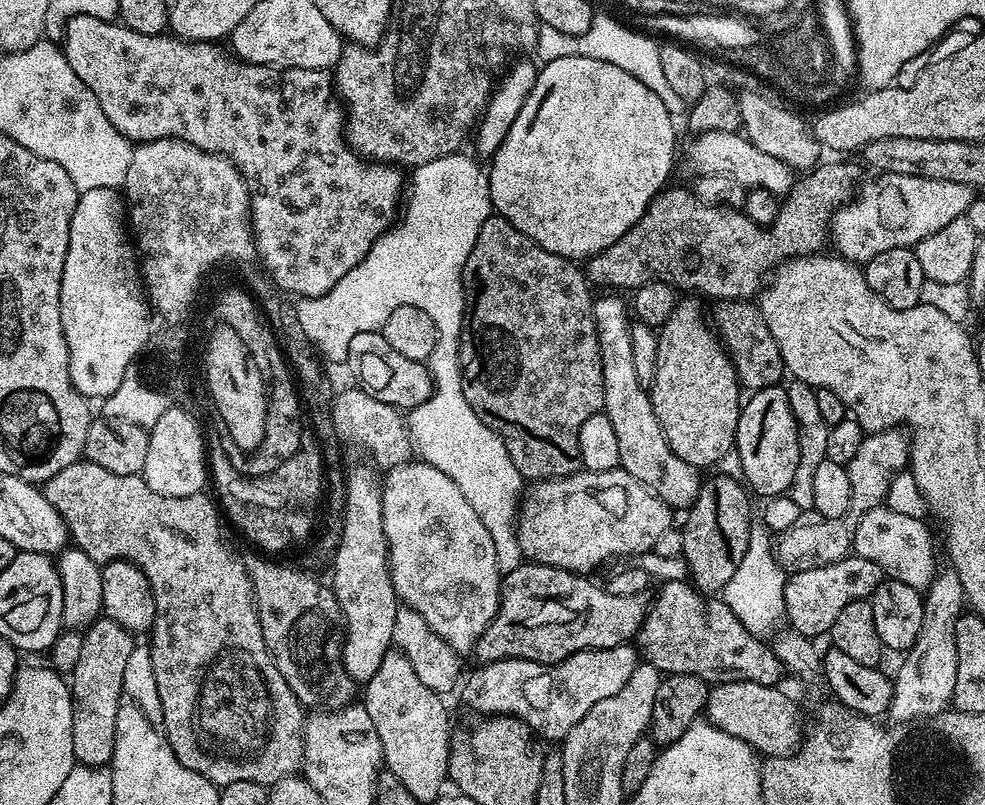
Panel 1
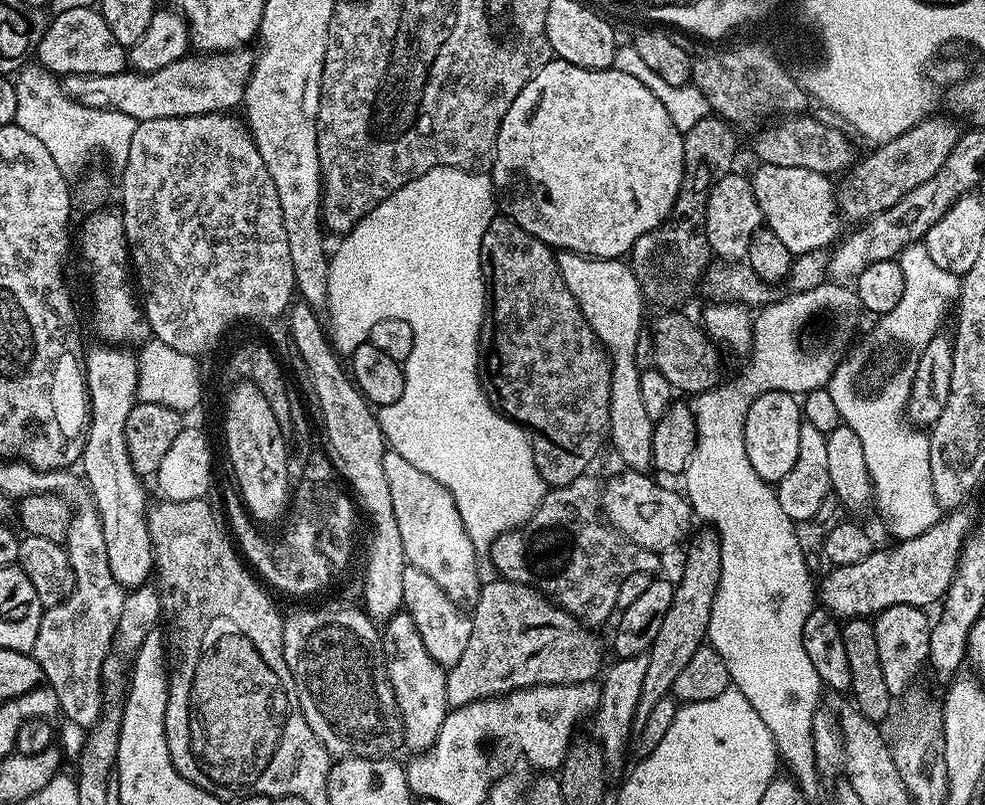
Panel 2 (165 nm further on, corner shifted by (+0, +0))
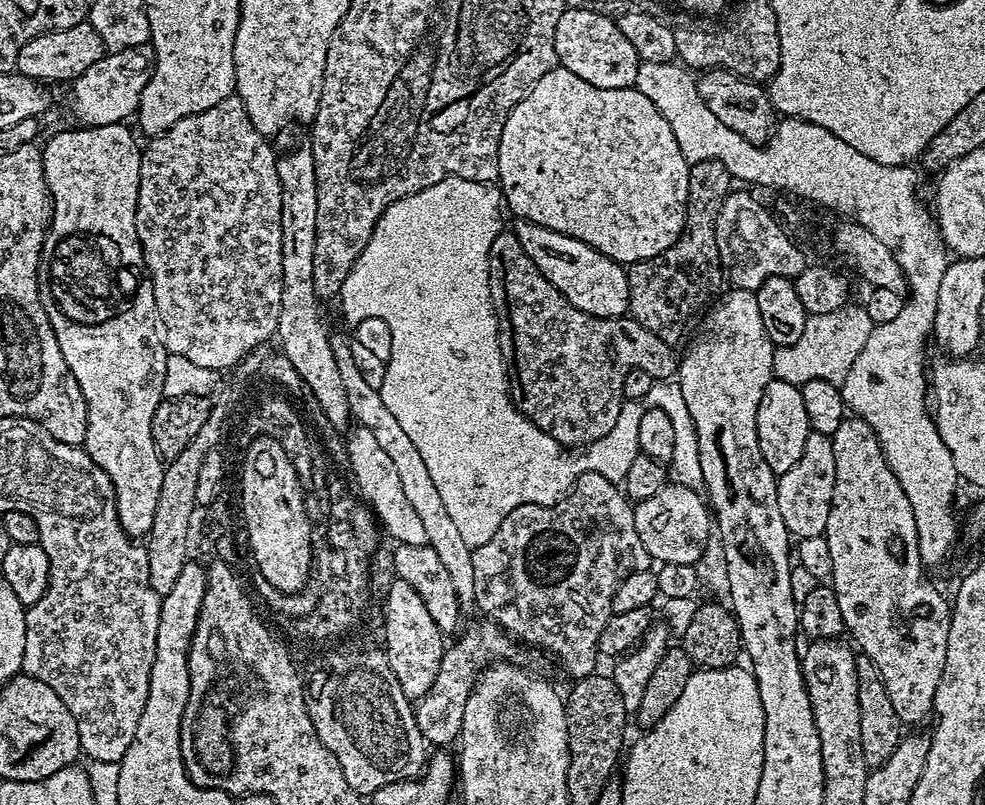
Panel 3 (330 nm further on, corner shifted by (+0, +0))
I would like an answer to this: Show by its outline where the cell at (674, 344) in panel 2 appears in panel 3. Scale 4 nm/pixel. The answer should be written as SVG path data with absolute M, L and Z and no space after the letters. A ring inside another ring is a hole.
M501 230L498 238L494 238L488 269L492 305L500 321L500 349L504 355L512 401L527 420L557 440L561 449L583 450L592 444L592 436L596 436L596 400L604 400L604 433L611 437L621 405L618 394L623 390L626 374L635 368L653 373L657 381L672 380L677 375L678 356L672 353L675 352L673 345L662 342L658 334L650 334L646 326L634 319L591 316L578 310L578 306L570 303L540 273L538 266L534 266L526 250L522 250L515 231Z

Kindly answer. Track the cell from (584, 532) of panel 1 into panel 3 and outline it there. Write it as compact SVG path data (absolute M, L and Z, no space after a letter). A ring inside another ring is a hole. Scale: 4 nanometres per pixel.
M675 482L665 483L663 490L650 498L639 501L634 507L634 526L638 526L638 538L642 538L642 546L652 556L653 561L660 564L682 562L699 565L704 551L708 548L708 535L713 535L714 520L710 515L709 505L705 497L697 489L687 488Z

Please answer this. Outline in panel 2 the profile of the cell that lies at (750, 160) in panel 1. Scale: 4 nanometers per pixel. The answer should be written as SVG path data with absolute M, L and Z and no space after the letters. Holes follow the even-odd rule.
M760 164L757 169L756 173L751 173L750 179L754 196L758 198L763 223L771 232L778 234L778 242L783 242L786 250L790 250L793 257L801 256L807 252L819 252L835 245L841 239L842 217L836 203L838 188L835 183L831 184L828 181L831 179L825 173L802 170L798 166L770 166L769 164Z

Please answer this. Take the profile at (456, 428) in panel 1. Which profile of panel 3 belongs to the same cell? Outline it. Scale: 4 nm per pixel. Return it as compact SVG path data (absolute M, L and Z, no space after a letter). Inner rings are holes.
M447 176L434 186L426 186L426 190L418 190L418 194L410 194L406 198L394 202L380 215L380 221L377 222L376 229L372 231L372 237L366 250L362 250L362 254L354 262L350 274L346 274L346 282L342 282L338 297L338 305L340 304L345 318L349 320L349 325L355 326L366 318L382 318L383 321L390 324L390 331L393 334L392 354L390 361L386 363L386 376L380 387L380 397L382 402L389 407L390 414L394 414L394 418L398 418L402 430L406 430L406 434L410 434L410 442L414 442L416 447L416 456L424 463L424 468L428 471L428 476L432 479L437 494L440 495L440 504L444 507L449 522L456 527L461 542L468 547L468 550L475 550L478 546L490 542L490 538L494 538L501 522L514 510L518 510L518 506L557 504L560 498L570 491L574 482L583 472L599 472L602 468L600 465L600 449L602 448L599 443L588 445L583 451L564 451L557 440L550 438L550 434L546 434L541 428L534 426L534 422L527 420L517 410L516 403L512 401L510 381L504 363L504 355L500 349L500 321L497 320L496 308L492 305L490 270L488 269L490 246L494 246L494 238L498 238L498 234L502 230L500 208L502 212L502 193L495 183L483 184L457 176Z

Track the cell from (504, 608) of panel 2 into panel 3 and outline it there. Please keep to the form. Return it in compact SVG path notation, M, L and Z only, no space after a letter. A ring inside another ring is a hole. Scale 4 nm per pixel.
M484 618L481 621L481 624L474 625L457 644L449 643L445 647L442 666L438 666L438 678L434 678L434 686L415 701L418 730L429 745L448 746L451 740L453 743L459 737L466 698L472 692L472 685L476 683L477 676L493 661L508 662L515 657L512 655L515 654L517 645L513 637L493 620Z

